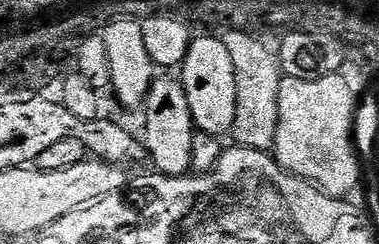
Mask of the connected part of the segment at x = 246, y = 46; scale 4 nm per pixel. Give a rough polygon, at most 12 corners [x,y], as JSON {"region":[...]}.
{"region":[[246,30],[223,35],[234,63],[235,145],[276,144],[282,71]]}

